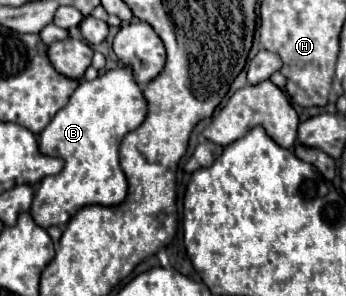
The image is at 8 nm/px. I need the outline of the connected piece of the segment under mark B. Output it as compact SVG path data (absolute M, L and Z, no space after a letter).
M114 68L114 70L98 76L92 82L82 80L80 86L70 96L68 104L62 110L58 110L58 114L52 118L52 122L42 130L42 144L38 144L40 152L44 156L54 156L54 158L64 160L64 168L60 174L48 176L38 184L38 190L34 194L32 208L30 208L30 214L36 220L36 224L40 224L42 228L50 228L50 226L64 228L68 224L68 220L84 206L92 206L92 204L118 206L118 204L122 204L128 194L128 182L126 182L126 176L118 162L118 146L120 146L120 140L130 130L138 128L144 118L146 118L146 100L142 96L140 86L134 82L130 68Z

